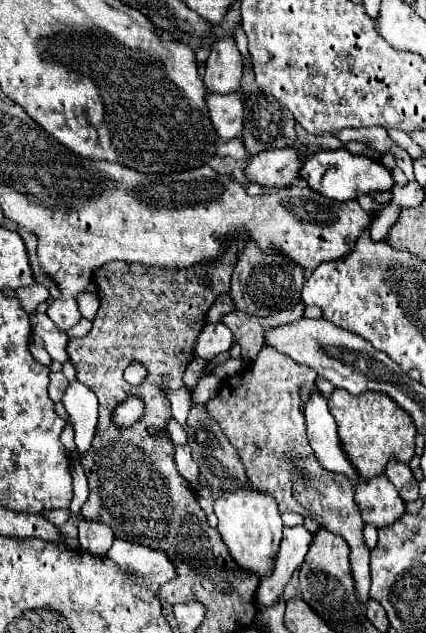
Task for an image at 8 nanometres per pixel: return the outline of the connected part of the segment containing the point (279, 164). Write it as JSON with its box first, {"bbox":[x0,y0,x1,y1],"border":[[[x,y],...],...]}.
{"bbox":[247,147,303,187],"border":[[[295,147],[275,149],[253,155],[247,165],[247,177],[265,187],[287,187],[301,179],[303,155]]]}

